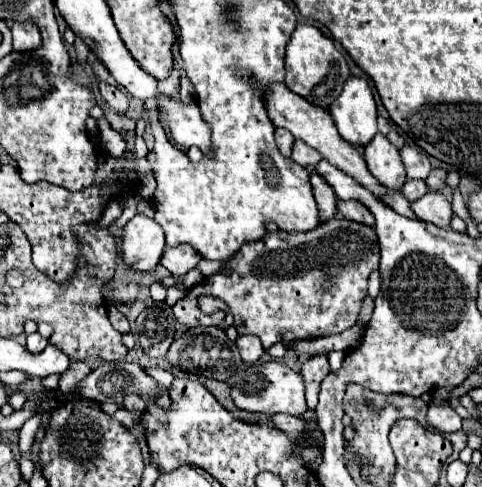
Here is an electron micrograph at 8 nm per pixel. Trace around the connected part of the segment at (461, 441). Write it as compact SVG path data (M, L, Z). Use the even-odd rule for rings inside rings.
M456 431L456 433L448 433L444 434L444 436L448 438L448 441L450 441L452 447L454 447L454 453L452 453L452 455L448 457L448 461L446 461L446 463L450 463L450 461L454 461L454 459L458 457L458 451L466 447L466 433L464 433L464 431Z

